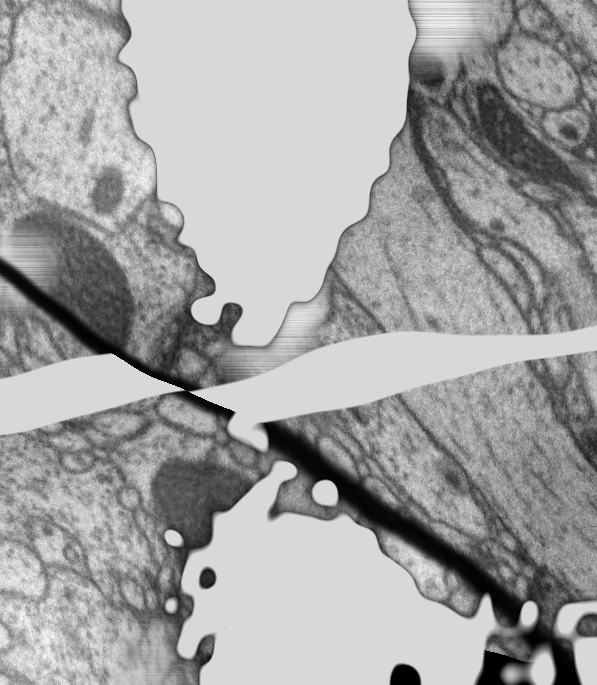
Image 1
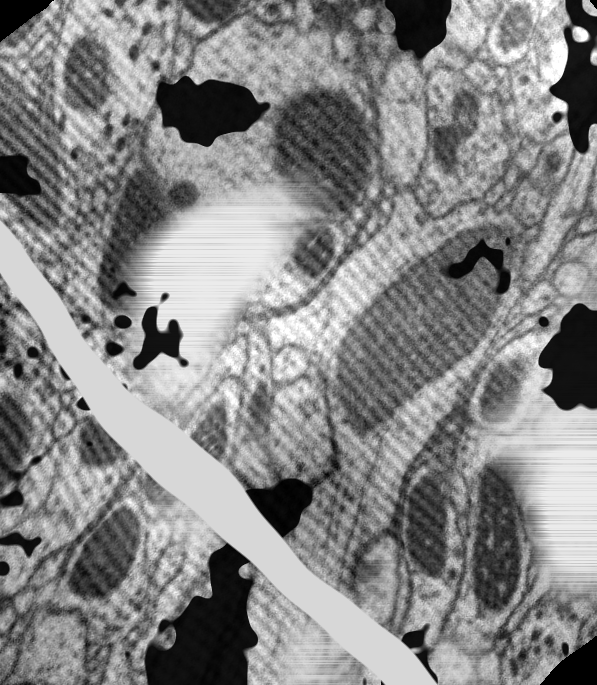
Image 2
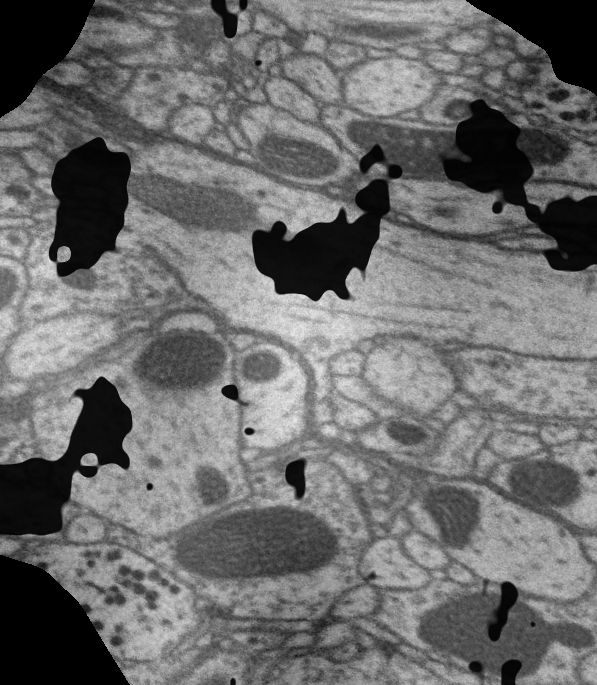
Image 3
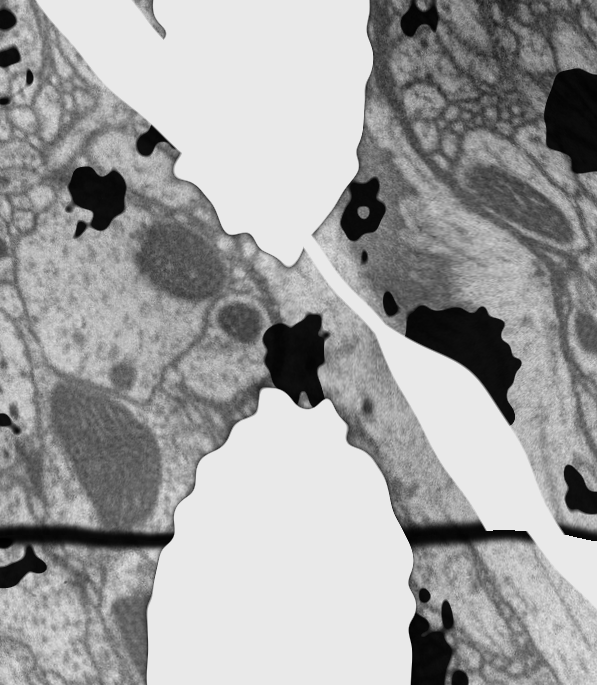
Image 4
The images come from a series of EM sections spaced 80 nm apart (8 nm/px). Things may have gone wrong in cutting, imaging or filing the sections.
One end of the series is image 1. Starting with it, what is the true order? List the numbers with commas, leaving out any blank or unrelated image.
1, 3, 4, 2

